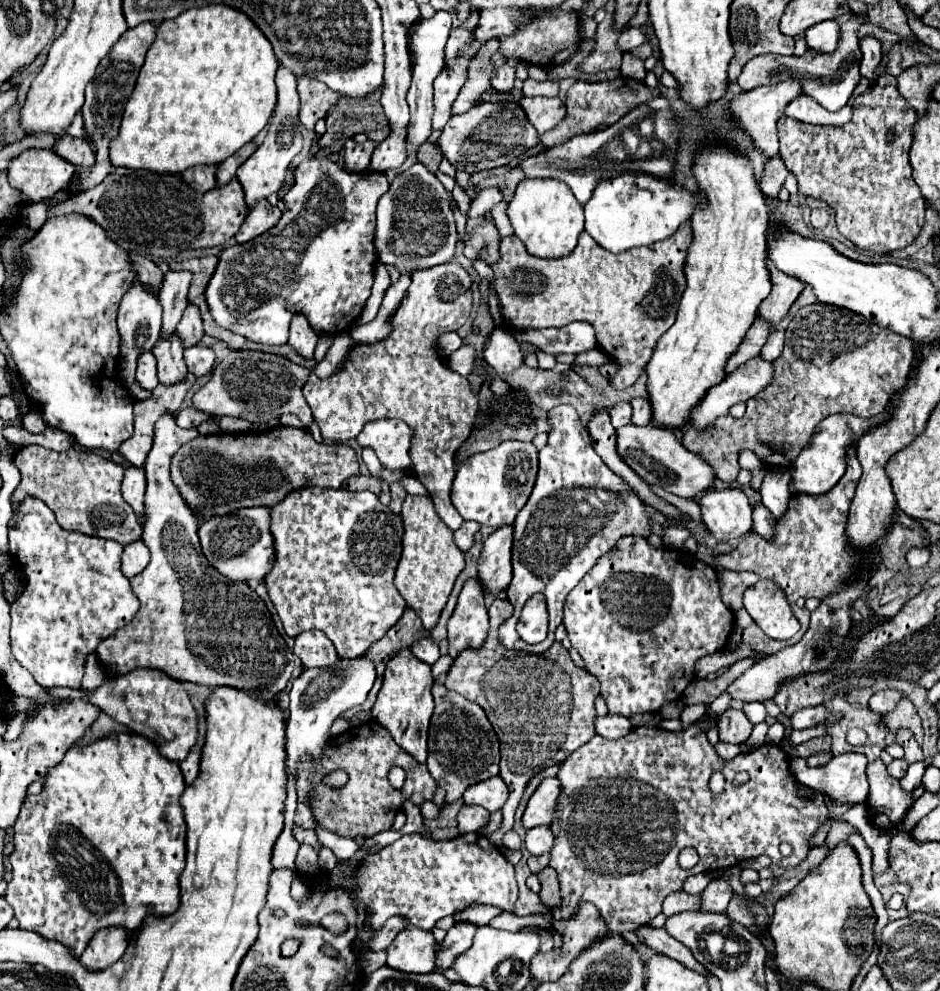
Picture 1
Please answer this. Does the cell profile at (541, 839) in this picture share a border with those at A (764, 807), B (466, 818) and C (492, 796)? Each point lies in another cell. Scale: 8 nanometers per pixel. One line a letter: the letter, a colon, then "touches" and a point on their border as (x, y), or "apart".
A: touches (553, 838)
B: apart
C: apart

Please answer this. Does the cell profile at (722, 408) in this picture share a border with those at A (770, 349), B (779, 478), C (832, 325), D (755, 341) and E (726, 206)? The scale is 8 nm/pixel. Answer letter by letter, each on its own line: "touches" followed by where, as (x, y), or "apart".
A: touches (764, 358)
B: apart
C: touches (767, 385)
D: touches (743, 363)
E: touches (704, 396)

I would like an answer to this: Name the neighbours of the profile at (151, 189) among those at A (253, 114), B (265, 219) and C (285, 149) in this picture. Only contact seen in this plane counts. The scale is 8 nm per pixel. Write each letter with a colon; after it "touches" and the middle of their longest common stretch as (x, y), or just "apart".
A: touches (146, 170)
B: touches (242, 222)
C: touches (243, 192)

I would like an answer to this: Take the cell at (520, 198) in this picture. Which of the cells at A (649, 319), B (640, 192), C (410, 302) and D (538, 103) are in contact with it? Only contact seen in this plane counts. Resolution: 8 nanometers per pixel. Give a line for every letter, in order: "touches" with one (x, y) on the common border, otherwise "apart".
A: touches (546, 258)
B: touches (584, 217)
C: apart
D: apart

